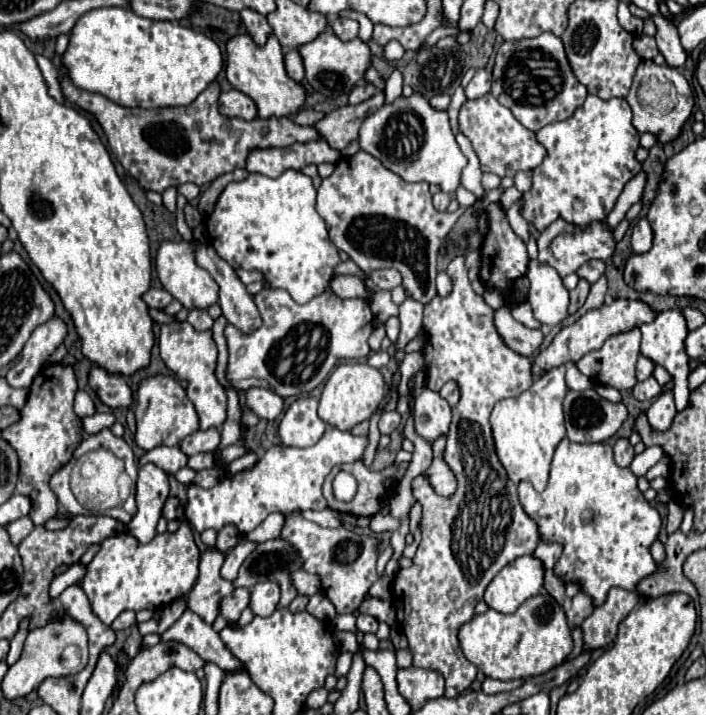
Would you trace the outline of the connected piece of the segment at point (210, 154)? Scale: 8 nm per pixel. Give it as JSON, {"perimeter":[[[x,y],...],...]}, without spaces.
{"perimeter":[[[61,69],[63,95],[85,111],[91,111],[101,123],[115,157],[123,169],[135,177],[143,191],[163,193],[167,187],[179,187],[183,183],[207,185],[223,173],[237,167],[245,167],[247,153],[251,149],[265,147],[289,147],[293,143],[307,143],[319,139],[313,127],[301,127],[289,117],[255,117],[251,121],[239,117],[223,117],[217,109],[221,87],[213,81],[191,105],[185,107],[161,107],[161,109],[129,109],[121,107],[99,93],[89,93],[75,87],[67,71]]]}

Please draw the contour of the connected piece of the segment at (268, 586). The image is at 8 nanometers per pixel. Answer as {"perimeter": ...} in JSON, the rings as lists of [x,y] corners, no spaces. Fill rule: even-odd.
{"perimeter":[[[265,581],[265,583],[257,583],[251,589],[251,599],[249,599],[249,607],[253,611],[253,615],[261,615],[261,617],[269,617],[273,613],[273,609],[277,607],[280,600],[280,587],[273,581]]]}

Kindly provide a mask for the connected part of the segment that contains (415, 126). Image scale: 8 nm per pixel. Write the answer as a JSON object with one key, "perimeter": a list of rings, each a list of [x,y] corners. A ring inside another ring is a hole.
{"perimeter":[[[413,93],[409,99],[399,97],[391,105],[383,105],[371,113],[359,129],[359,145],[405,181],[435,183],[445,193],[455,193],[461,171],[467,165],[467,157],[455,141],[447,113],[435,111],[421,93]]]}

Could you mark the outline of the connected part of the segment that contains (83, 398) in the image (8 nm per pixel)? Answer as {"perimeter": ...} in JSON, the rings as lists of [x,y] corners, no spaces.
{"perimeter":[[[77,391],[77,395],[75,395],[75,413],[79,417],[85,417],[85,415],[93,415],[95,413],[95,405],[93,405],[91,397],[85,391]]]}

